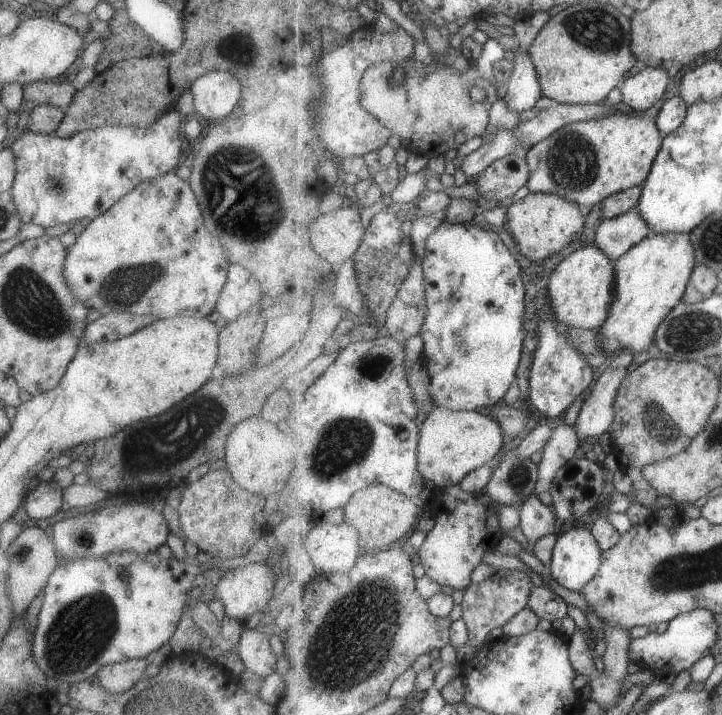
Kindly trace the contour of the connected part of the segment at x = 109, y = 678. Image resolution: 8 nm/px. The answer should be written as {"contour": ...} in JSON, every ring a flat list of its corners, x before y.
{"contour":[[147,658,124,660,124,662,102,666,97,673,97,680,107,692,120,694,134,688,144,679]]}

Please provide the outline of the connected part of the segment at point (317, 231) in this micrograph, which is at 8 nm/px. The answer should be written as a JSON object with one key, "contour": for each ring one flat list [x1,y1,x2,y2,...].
{"contour":[[346,204,334,212,323,213,316,220,316,224,312,226,312,232,310,232,312,244,318,254,322,258,326,258,330,264,342,267,348,260,355,259,358,250,362,247,368,228,364,220,362,220,361,213,357,205]]}

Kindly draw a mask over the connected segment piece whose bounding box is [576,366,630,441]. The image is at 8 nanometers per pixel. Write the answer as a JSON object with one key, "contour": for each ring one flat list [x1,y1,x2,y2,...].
{"contour":[[629,367,604,368,604,373,599,376,594,392,586,400,576,422,577,432,582,441,597,441,598,437,613,428,617,420,618,390,630,374]]}

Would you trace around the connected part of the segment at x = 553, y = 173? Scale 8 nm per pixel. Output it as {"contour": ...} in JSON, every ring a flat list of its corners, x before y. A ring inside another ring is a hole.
{"contour":[[616,112,568,124,526,154,532,172,527,187,530,193,556,194,592,208,614,194,645,186,665,140,654,114]]}

